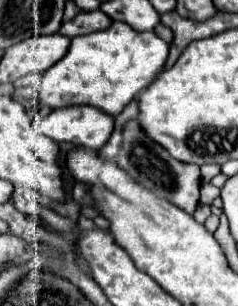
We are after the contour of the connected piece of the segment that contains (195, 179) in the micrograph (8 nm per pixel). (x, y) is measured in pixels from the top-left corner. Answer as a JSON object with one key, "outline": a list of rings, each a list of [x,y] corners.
{"outline":[[[134,98],[122,110],[122,114],[116,118],[114,132],[108,138],[108,142],[98,150],[98,156],[102,160],[110,160],[110,162],[118,164],[132,180],[136,180],[138,184],[142,184],[150,192],[158,194],[160,198],[166,198],[168,202],[172,202],[174,206],[182,208],[184,212],[194,214],[194,210],[196,210],[196,206],[200,202],[200,186],[202,186],[200,168],[194,166],[194,164],[178,162],[176,158],[172,158],[166,152],[166,148],[162,148],[152,138],[148,138],[148,134],[142,130],[140,122],[138,122],[138,116],[140,116],[138,100]]]}

